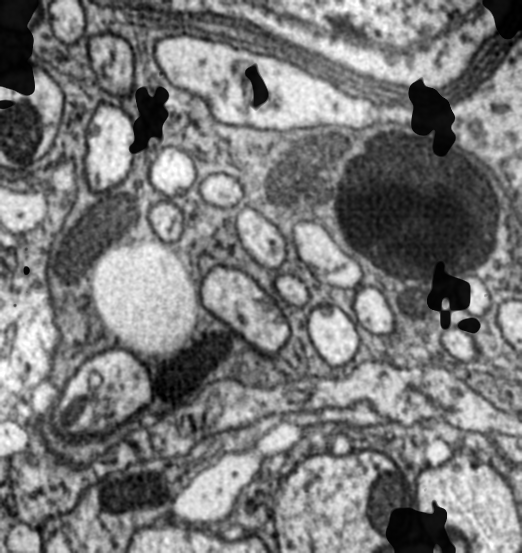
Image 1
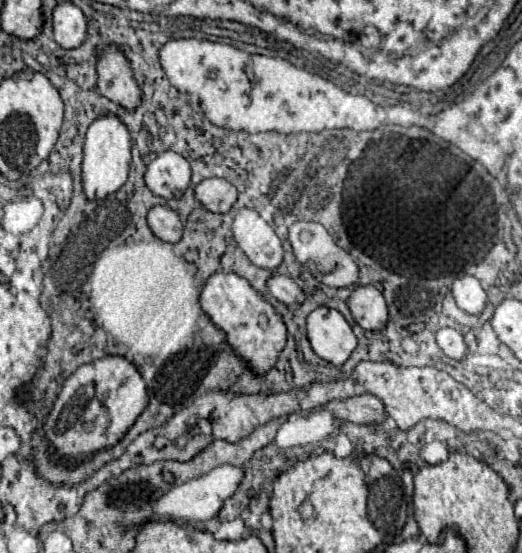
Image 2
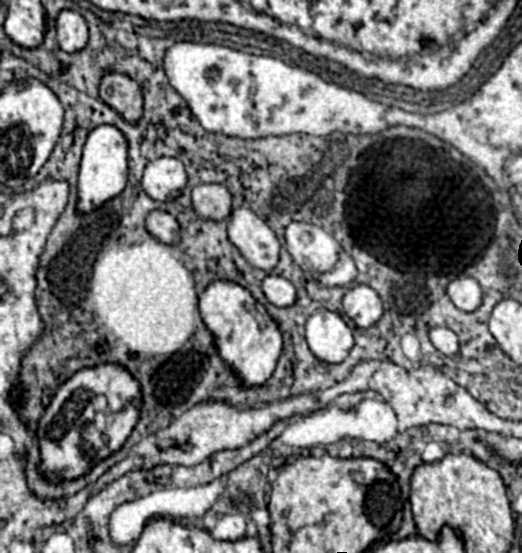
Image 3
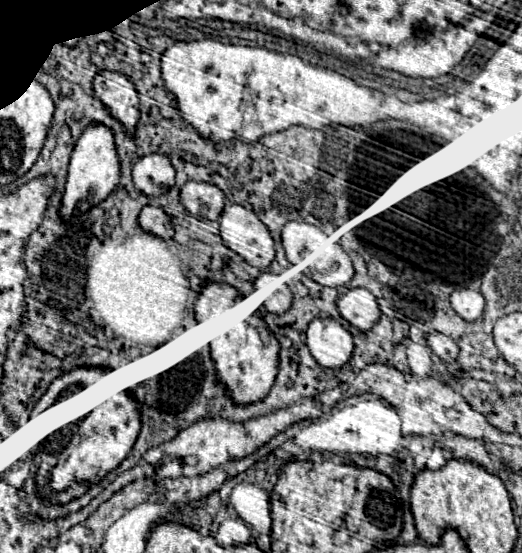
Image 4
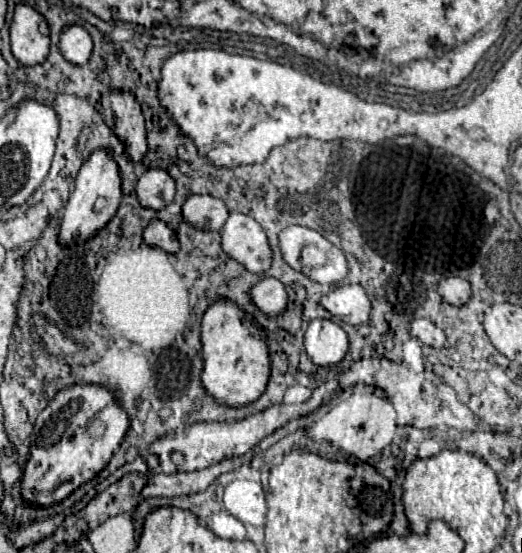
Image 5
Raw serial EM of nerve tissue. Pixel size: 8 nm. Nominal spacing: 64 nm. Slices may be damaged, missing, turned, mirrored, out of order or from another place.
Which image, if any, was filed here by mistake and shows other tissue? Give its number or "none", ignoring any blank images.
none

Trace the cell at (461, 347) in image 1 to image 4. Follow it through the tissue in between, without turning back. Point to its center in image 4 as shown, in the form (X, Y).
(448, 350)

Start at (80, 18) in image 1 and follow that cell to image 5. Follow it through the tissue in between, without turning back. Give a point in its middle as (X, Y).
(76, 45)

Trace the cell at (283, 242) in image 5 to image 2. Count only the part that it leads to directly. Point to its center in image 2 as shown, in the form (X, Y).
(312, 246)

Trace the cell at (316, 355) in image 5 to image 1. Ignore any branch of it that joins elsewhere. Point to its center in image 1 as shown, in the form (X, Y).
(333, 334)

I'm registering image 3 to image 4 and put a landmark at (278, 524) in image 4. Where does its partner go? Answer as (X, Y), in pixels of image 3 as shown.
(275, 519)

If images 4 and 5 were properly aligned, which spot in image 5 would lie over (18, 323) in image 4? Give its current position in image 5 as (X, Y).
(23, 331)

